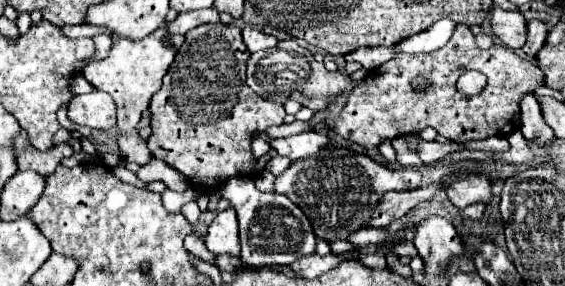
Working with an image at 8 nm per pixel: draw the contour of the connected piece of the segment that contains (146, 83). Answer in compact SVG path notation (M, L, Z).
M161 26L159 30L155 30L153 34L145 36L139 42L125 40L125 38L117 40L105 60L89 62L85 66L85 70L81 72L83 78L93 88L109 92L113 96L115 106L117 106L117 126L121 130L119 148L125 152L129 162L137 162L137 164L143 166L151 160L151 152L145 146L145 142L141 142L139 134L135 132L135 126L141 120L141 112L149 106L153 94L161 88L161 80L163 80L167 68L171 66L171 62L173 62L181 44L183 44L183 36L169 34L165 30L165 26Z

